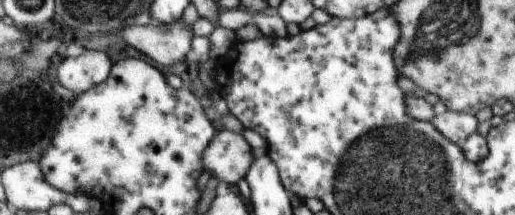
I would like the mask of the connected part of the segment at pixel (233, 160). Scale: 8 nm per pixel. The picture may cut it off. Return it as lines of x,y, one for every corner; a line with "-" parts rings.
223,128
201,152
201,166
215,180
237,184
251,166
251,148
240,133

